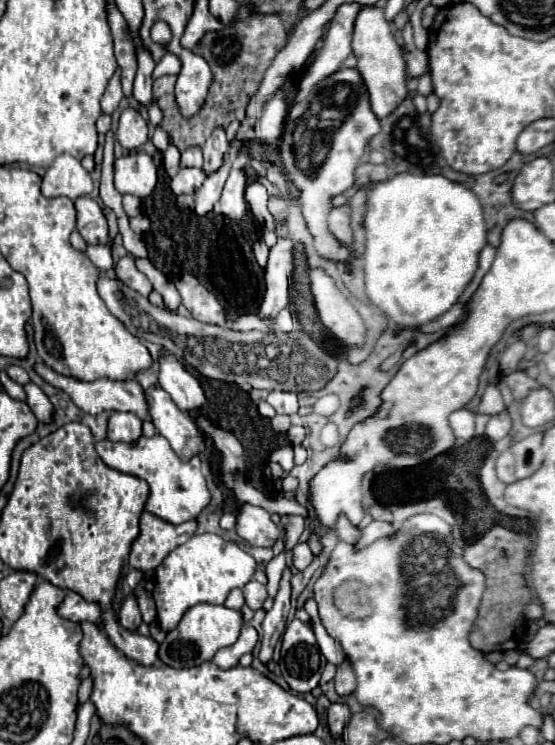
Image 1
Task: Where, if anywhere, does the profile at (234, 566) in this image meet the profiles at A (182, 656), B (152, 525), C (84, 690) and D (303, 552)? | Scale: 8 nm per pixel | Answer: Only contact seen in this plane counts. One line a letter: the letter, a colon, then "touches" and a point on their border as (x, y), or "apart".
A: touches (193, 606)
B: touches (173, 550)
C: apart
D: apart

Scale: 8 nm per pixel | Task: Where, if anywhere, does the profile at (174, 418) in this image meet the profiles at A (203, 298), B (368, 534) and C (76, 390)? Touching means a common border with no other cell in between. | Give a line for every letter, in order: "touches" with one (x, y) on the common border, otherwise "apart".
A: apart
B: apart
C: touches (146, 404)

